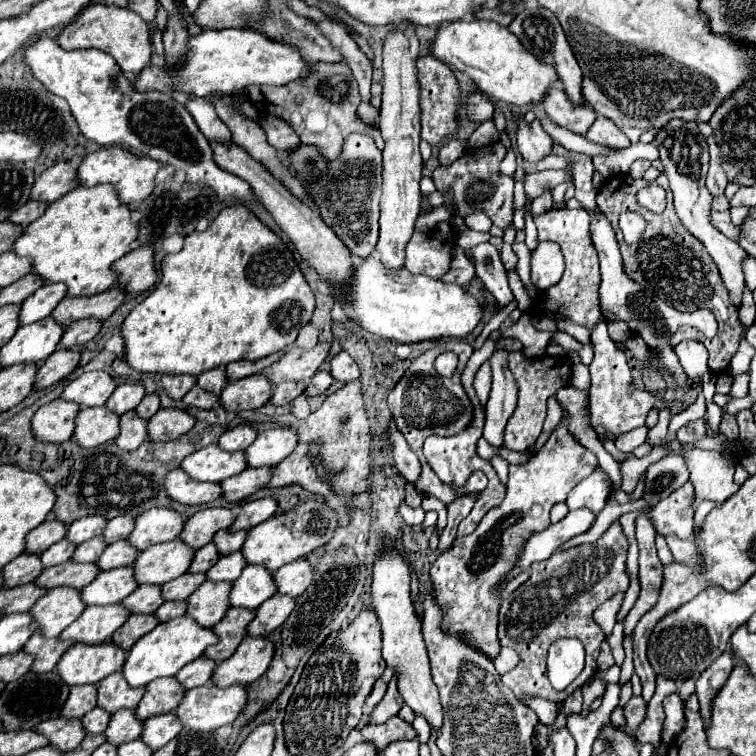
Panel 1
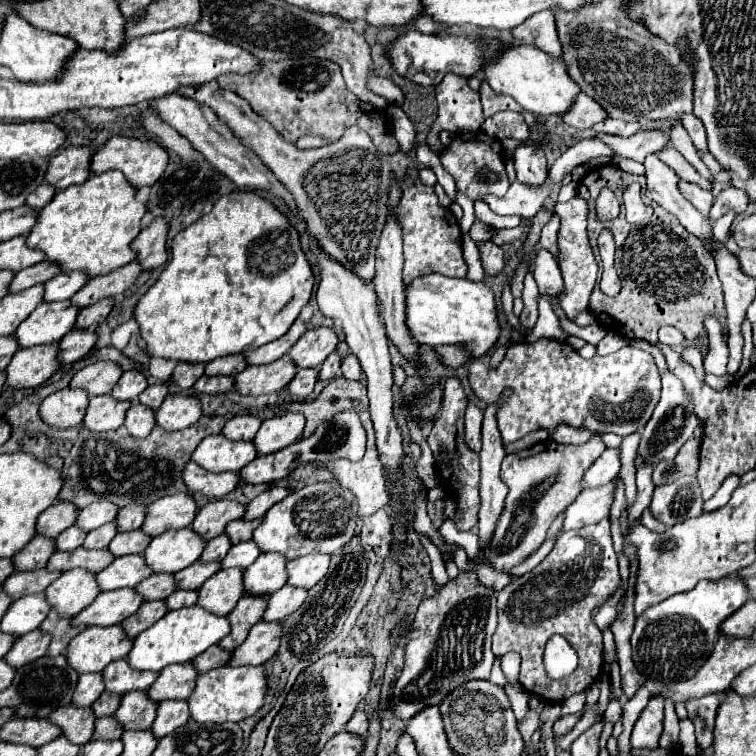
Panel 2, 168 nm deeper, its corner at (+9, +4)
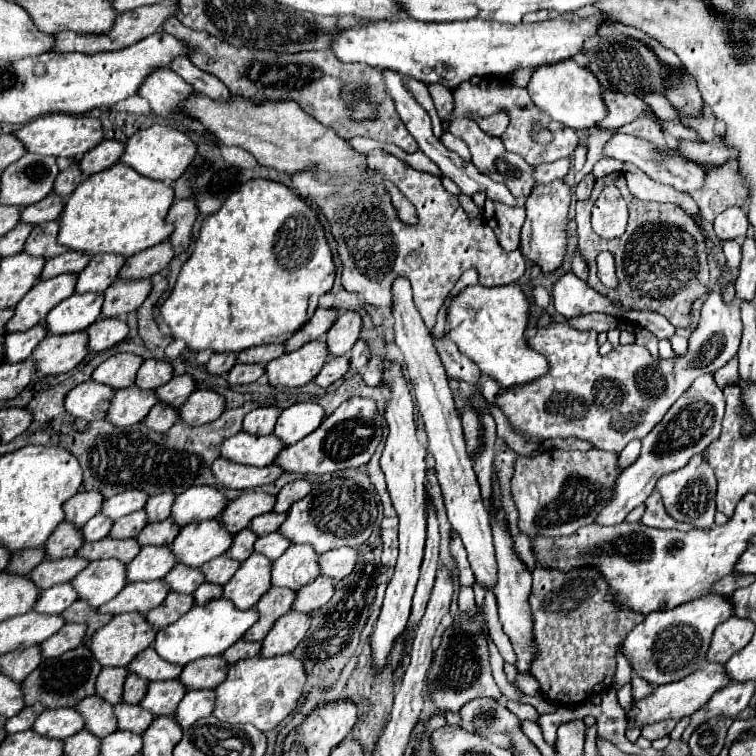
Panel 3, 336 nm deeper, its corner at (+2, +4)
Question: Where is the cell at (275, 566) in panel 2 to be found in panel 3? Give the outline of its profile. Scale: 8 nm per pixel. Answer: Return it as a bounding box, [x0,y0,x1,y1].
[272,545,318,589]

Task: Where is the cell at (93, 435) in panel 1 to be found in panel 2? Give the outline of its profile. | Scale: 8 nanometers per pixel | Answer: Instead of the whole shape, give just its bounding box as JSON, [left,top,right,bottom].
[83,395,131,431]

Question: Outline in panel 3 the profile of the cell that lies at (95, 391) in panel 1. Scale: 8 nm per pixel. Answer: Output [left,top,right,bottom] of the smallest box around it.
[92,353,142,391]

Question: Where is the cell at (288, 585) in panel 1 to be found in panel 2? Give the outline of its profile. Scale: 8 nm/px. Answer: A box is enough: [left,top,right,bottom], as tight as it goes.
[287,553,331,589]

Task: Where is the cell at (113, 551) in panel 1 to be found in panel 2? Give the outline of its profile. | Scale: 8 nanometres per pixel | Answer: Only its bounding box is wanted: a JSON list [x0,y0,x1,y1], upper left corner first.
[109,529,151,557]

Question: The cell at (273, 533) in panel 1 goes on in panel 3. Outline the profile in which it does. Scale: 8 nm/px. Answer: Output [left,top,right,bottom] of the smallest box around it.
[278,479,378,553]

